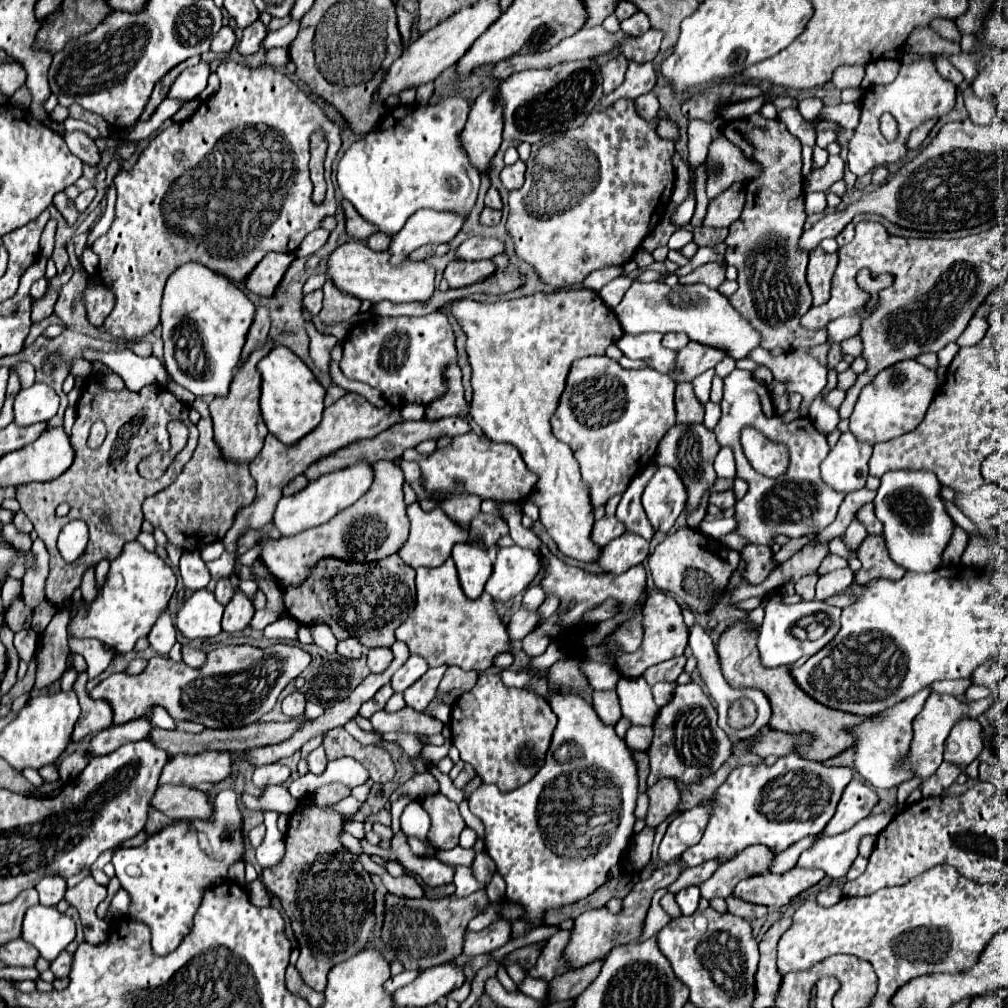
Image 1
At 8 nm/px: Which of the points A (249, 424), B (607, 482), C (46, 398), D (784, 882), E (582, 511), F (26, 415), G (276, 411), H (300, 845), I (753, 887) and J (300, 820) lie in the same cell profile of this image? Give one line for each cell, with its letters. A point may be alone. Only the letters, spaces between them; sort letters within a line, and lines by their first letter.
A
B
C F
D I
E
G
H J

